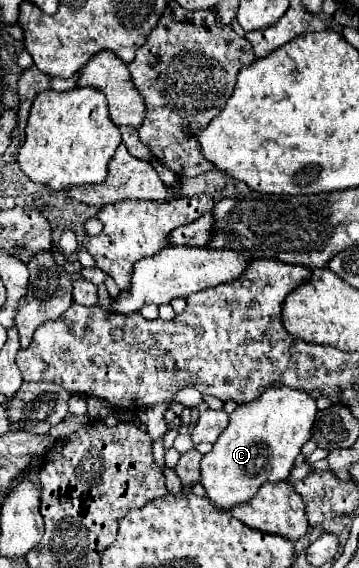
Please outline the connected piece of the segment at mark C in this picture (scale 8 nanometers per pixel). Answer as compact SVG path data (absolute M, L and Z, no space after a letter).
M273 386L265 394L261 394L259 400L237 406L229 416L229 426L221 432L221 436L213 444L213 450L201 460L201 484L205 486L207 498L213 502L213 506L217 506L219 512L231 512L233 506L253 498L261 484L277 482L277 478L285 480L293 468L297 454L301 452L301 446L311 438L315 412L315 400L307 392L299 392L287 386Z

